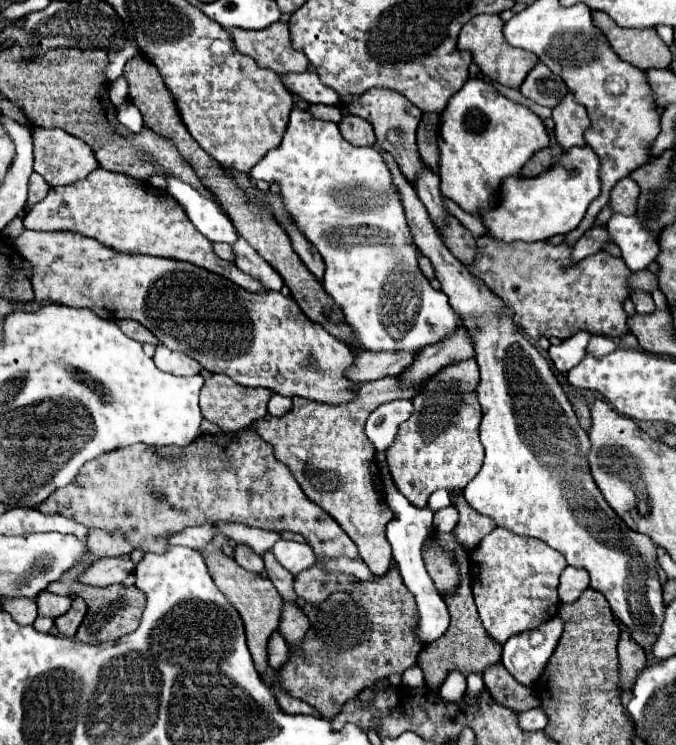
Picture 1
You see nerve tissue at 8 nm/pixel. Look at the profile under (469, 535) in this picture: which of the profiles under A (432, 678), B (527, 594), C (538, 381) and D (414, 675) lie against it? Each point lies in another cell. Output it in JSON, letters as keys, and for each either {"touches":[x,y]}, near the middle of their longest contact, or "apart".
{"A":{"touches":[459,541]},"B":{"touches":[483,537]},"C":{"touches":[476,511]},"D":"apart"}

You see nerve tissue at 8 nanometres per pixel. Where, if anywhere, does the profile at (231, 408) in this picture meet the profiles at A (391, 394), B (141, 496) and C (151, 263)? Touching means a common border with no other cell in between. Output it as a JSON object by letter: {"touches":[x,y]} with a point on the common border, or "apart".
{"A":{"touches":[258,419]},"B":{"touches":[238,431]},"C":{"touches":[241,384]}}

